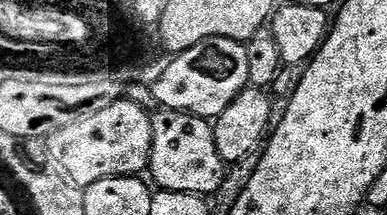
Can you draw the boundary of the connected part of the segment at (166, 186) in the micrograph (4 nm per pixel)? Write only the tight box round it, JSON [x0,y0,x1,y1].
[148,108,226,195]

